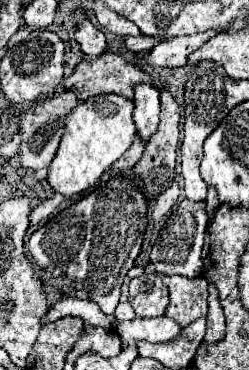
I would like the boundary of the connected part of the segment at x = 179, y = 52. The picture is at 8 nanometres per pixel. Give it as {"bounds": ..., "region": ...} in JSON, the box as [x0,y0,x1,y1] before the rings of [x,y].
{"bounds":[145,29,225,67],"region":[[[211,29],[199,35],[191,35],[191,37],[175,37],[169,41],[159,43],[151,53],[145,55],[147,63],[151,65],[159,65],[159,67],[183,67],[187,65],[187,57],[197,51],[201,45],[205,45],[211,37],[219,35],[225,29]]]}

